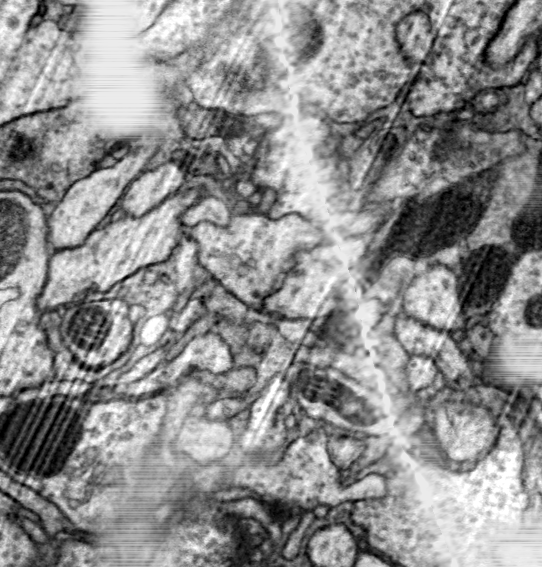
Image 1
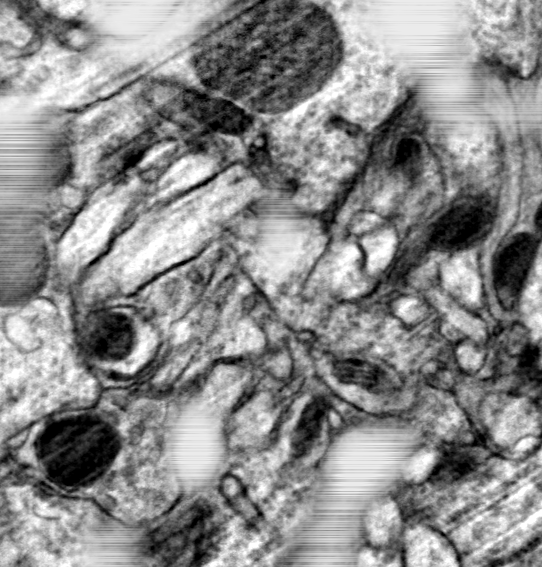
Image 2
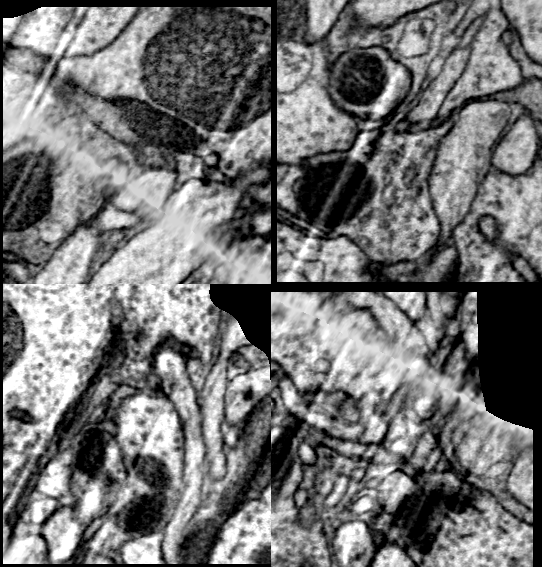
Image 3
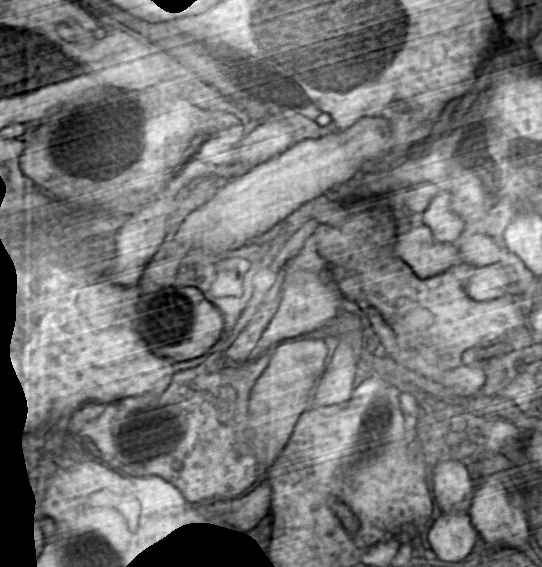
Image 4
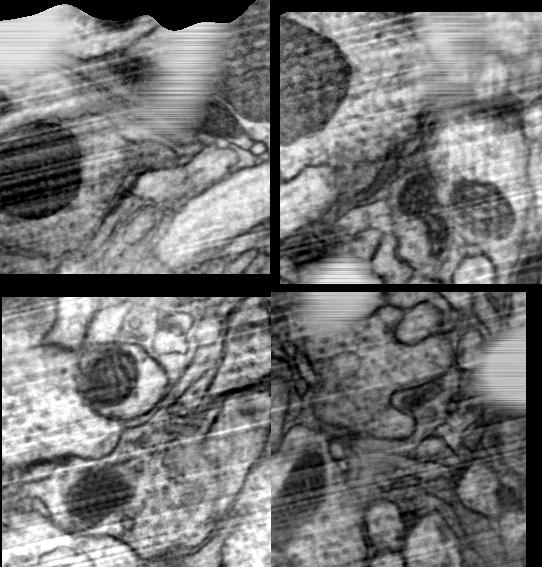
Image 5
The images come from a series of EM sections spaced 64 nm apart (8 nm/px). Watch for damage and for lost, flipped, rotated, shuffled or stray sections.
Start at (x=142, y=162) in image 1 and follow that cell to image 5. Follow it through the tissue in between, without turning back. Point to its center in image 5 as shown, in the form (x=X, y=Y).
(x=75, y=306)

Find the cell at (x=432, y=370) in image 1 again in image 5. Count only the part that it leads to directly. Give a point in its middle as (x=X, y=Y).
(x=471, y=354)

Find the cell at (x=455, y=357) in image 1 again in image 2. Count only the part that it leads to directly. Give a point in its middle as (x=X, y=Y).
(x=457, y=323)

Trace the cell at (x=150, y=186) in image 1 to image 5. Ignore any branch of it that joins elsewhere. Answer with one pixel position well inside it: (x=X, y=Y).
(x=210, y=164)

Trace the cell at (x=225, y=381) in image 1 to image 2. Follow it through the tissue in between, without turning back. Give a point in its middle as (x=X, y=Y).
(x=279, y=363)

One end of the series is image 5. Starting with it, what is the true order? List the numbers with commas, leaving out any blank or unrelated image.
5, 4, 3, 2, 1

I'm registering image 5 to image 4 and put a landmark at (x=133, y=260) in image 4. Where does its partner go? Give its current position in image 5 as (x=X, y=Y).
(x=75, y=320)

